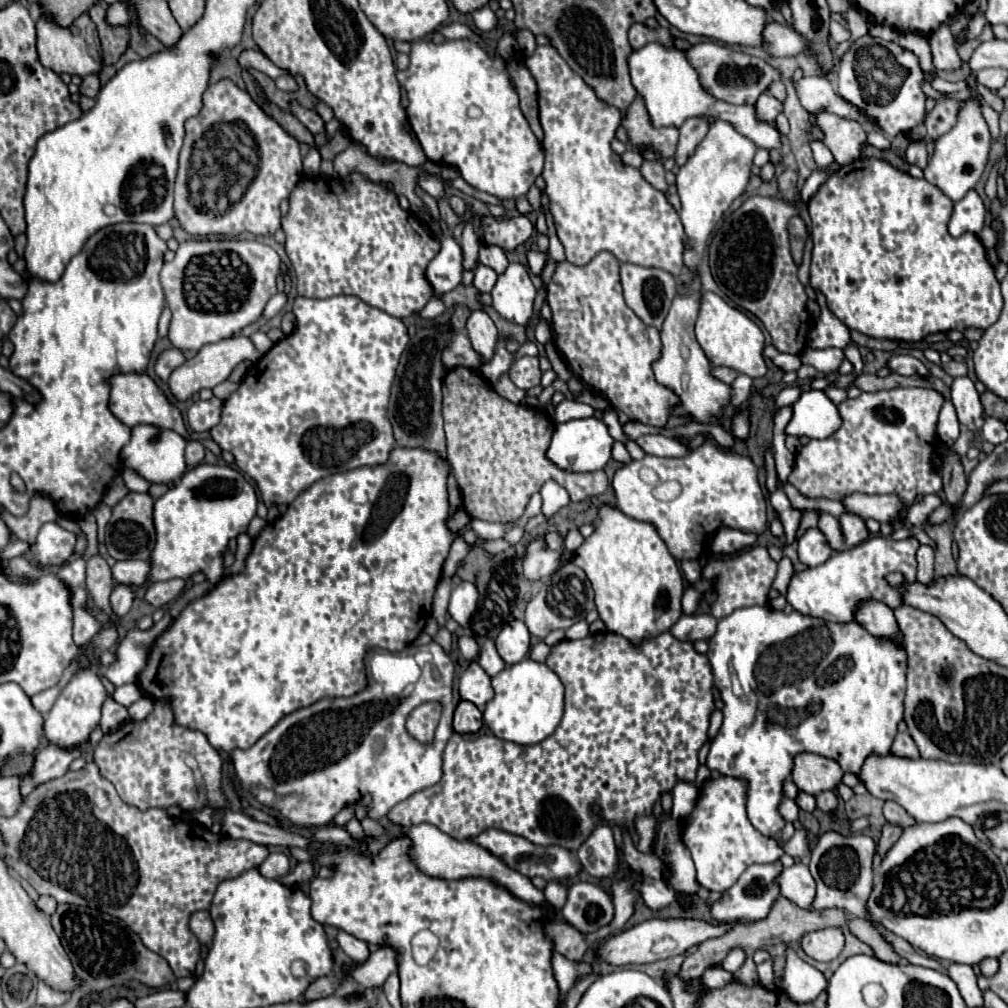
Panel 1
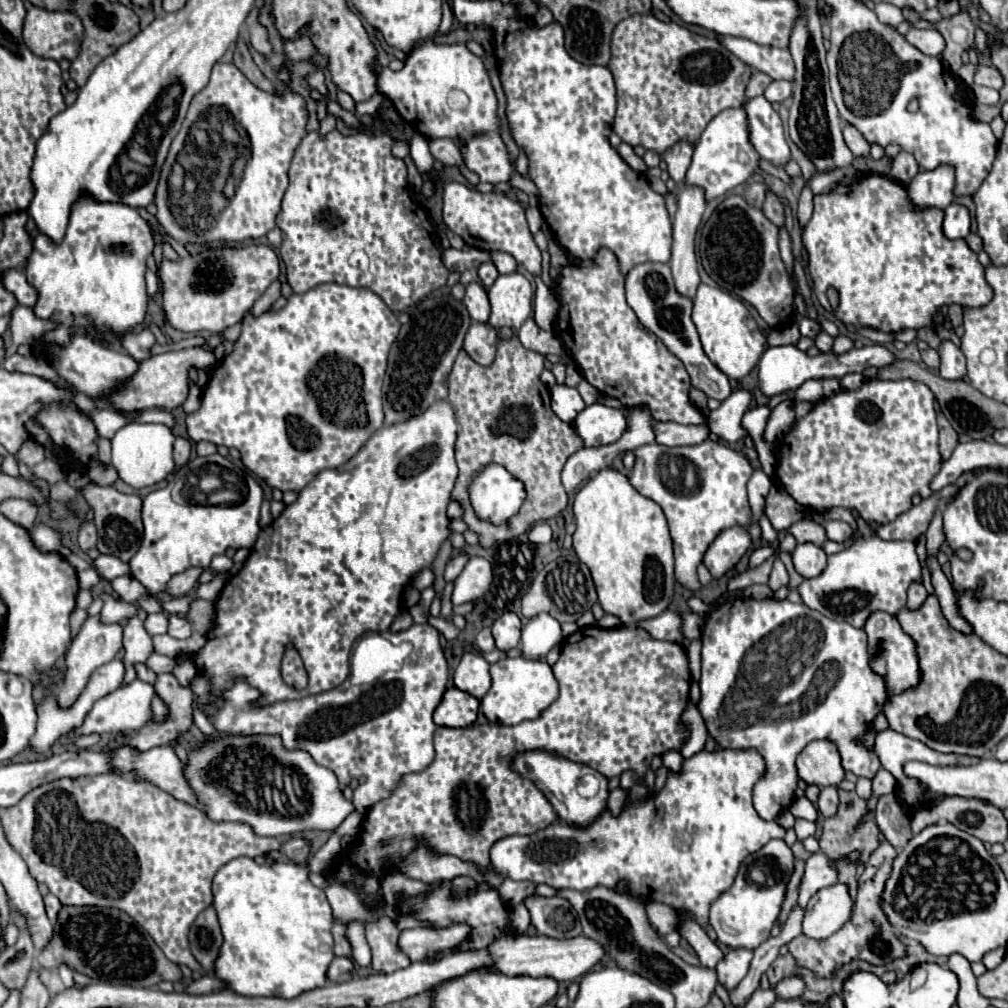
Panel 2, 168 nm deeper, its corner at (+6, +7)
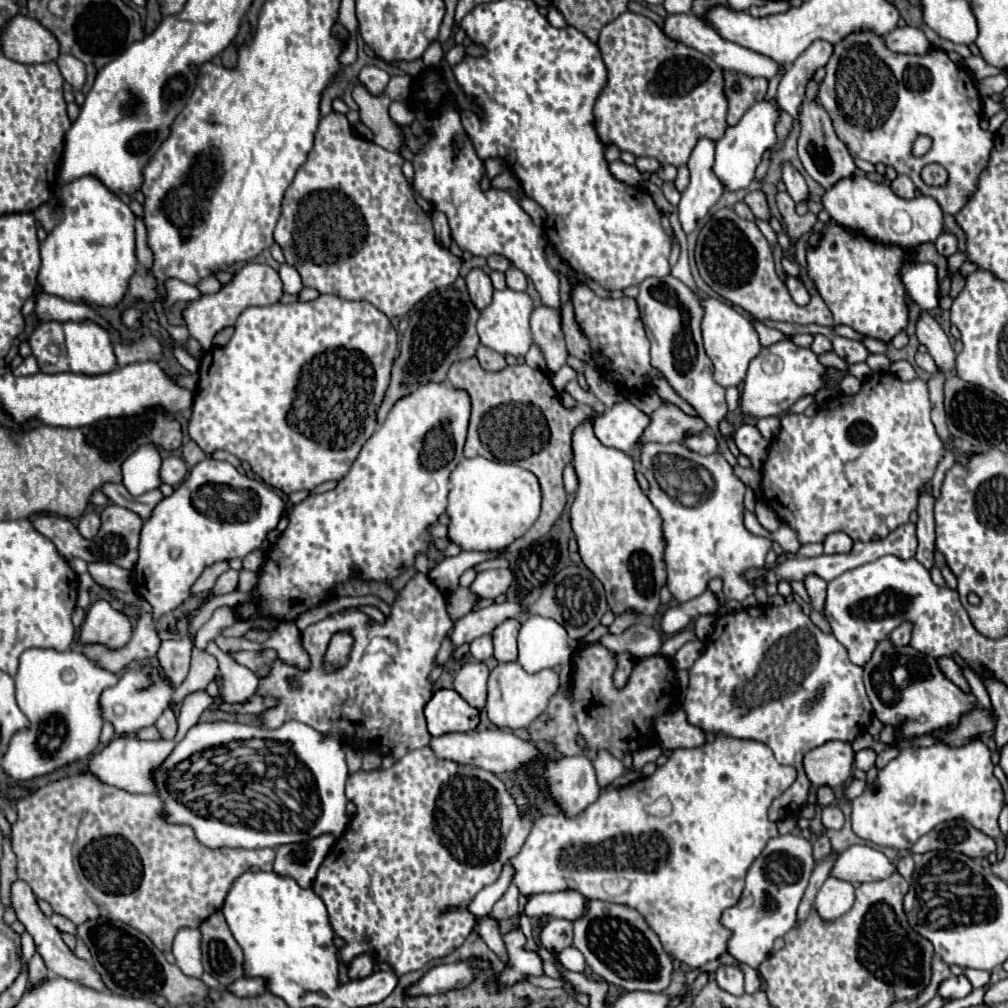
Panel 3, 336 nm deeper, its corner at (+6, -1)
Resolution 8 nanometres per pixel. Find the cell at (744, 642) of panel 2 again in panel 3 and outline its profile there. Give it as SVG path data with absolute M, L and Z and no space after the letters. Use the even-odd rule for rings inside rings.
M791 602L783 606L753 606L739 612L721 614L715 620L713 634L705 642L703 654L695 660L689 670L689 688L683 702L687 718L693 726L699 726L703 732L721 732L731 738L741 740L755 740L769 746L781 764L789 764L797 770L795 782L773 800L769 808L769 820L777 822L797 814L797 810L807 802L809 794L809 780L803 772L803 756L829 742L853 742L859 734L867 730L873 718L873 708L869 704L865 686L863 686L863 668L853 664L847 656L845 646L831 634L819 630L801 608ZM777 642L777 666L769 666L767 670L759 672L759 666L767 654L767 650Z

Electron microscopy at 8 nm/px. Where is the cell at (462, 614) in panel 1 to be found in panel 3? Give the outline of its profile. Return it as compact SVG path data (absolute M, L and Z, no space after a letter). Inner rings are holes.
M495 568L495 570L483 570L477 574L477 578L471 584L471 594L479 600L495 600L501 596L513 582L513 576L509 568Z

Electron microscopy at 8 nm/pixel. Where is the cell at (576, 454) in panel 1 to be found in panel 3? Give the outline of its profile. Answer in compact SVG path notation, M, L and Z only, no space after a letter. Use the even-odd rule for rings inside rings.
M629 400L617 402L607 412L593 416L595 436L605 446L617 448L627 454L635 448L635 442L647 424L649 424L647 414L643 414Z

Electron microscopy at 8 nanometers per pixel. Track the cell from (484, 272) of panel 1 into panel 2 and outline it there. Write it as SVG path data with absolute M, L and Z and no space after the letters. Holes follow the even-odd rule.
M487 262L487 264L479 266L479 278L481 278L481 282L483 282L485 288L489 288L497 280L497 276L499 276L499 272L493 266L493 262Z

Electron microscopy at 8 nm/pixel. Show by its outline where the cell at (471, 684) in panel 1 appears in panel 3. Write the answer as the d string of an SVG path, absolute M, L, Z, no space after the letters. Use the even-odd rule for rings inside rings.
M467 662L455 676L455 690L475 708L485 706L489 670L483 662Z

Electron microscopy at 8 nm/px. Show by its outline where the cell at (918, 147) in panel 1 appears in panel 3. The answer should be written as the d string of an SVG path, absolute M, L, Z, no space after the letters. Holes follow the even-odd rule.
M899 174L891 184L891 190L897 194L897 196L901 196L901 198L913 198L915 196L915 184L911 182L911 178L909 176L905 176L905 174Z

